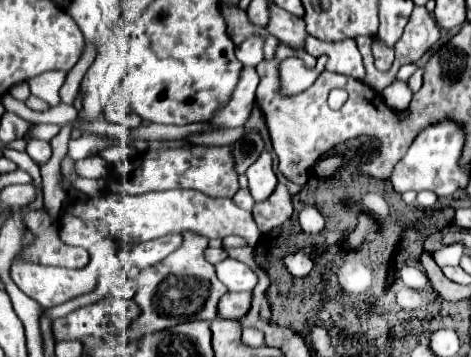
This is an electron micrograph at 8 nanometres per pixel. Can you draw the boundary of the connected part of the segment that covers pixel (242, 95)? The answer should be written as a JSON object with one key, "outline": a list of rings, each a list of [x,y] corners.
{"outline":[[[243,66],[241,78],[237,82],[237,90],[233,90],[233,98],[229,98],[229,102],[225,106],[221,106],[221,110],[217,110],[217,114],[213,114],[213,120],[209,120],[207,124],[213,130],[245,126],[245,122],[253,110],[257,84],[259,84],[259,74],[255,72],[255,68]]]}

